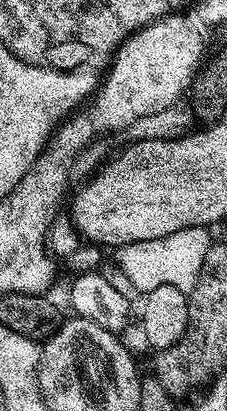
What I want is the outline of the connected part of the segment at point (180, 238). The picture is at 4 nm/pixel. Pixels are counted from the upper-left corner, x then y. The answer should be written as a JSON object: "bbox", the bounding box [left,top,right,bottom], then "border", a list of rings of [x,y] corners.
{"bbox":[116,226,211,292],"border":[[[204,226],[183,228],[179,232],[171,232],[171,236],[163,236],[159,240],[147,240],[120,247],[116,251],[117,266],[121,274],[138,292],[151,288],[179,288],[189,291],[195,288],[195,280],[199,280],[199,268],[203,268],[203,256],[207,256],[211,245],[210,231]]]}

